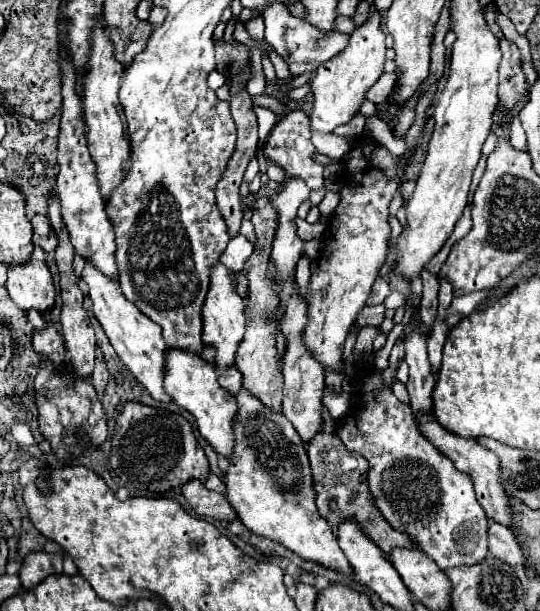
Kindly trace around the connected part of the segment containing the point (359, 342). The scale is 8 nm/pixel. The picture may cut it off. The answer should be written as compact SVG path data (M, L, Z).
M364 326L356 336L356 350L372 350L372 340L380 334L376 326Z

